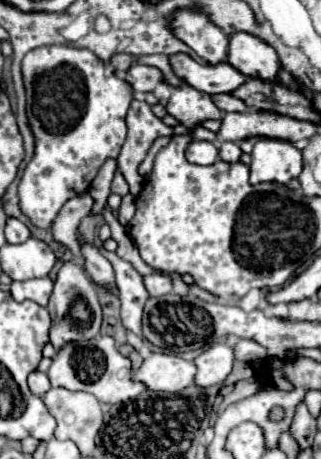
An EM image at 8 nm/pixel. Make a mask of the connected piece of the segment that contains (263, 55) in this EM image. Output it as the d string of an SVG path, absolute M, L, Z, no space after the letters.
M236 32L234 36L230 36L226 62L234 66L238 72L242 72L246 78L270 82L276 80L276 74L280 70L276 50L268 46L264 40L244 32Z

